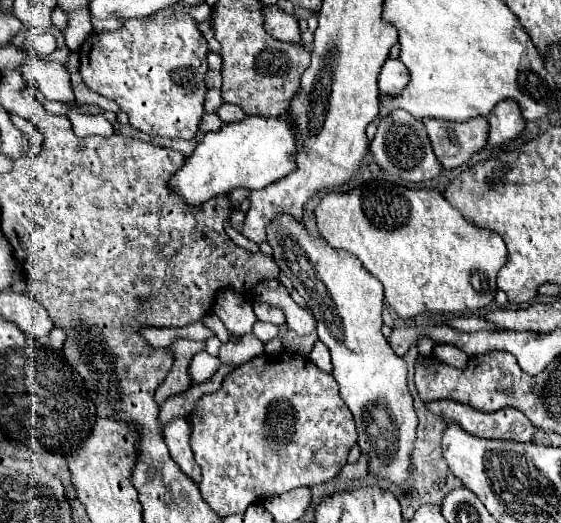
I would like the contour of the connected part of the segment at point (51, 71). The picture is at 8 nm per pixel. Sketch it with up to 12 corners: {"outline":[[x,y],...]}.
{"outline":[[38,61],[36,83],[46,99],[74,103],[70,73]]}

